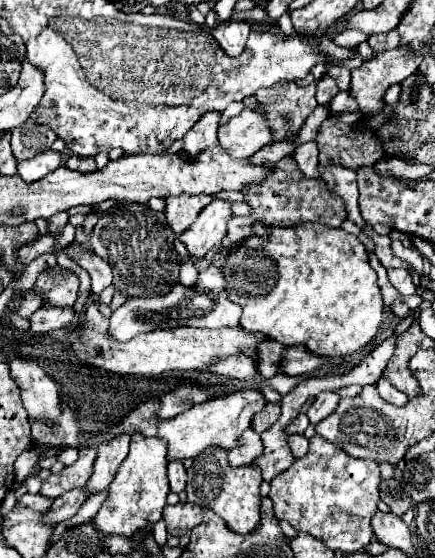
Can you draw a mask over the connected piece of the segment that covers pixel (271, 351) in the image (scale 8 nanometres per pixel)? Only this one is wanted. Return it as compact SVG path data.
M263 341L261 343L261 347L257 349L257 357L255 357L257 371L261 377L277 375L277 363L281 361L283 351L285 351L285 347L277 345L275 341Z

